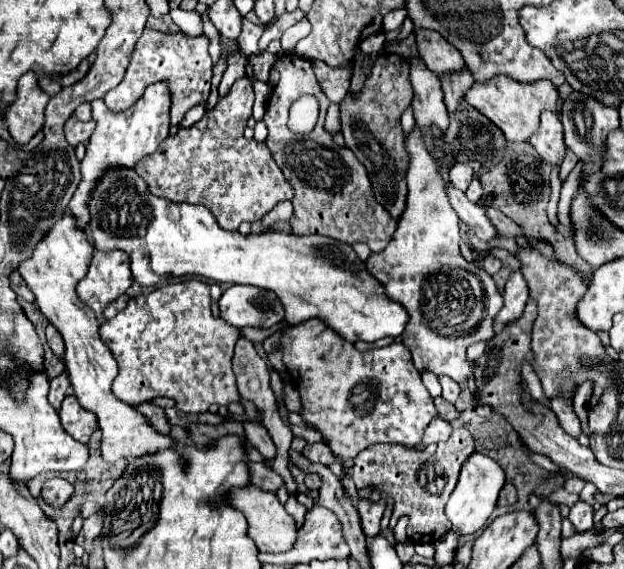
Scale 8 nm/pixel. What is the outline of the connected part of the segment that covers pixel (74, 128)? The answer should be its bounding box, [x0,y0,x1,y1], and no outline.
[65,115,95,145]

